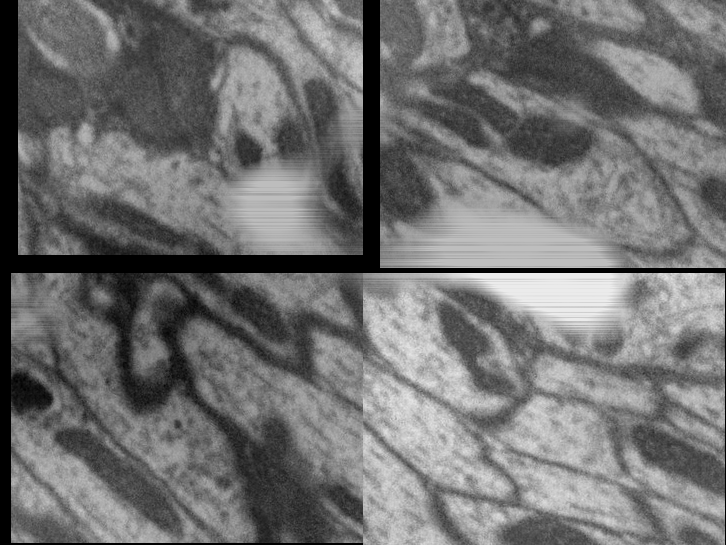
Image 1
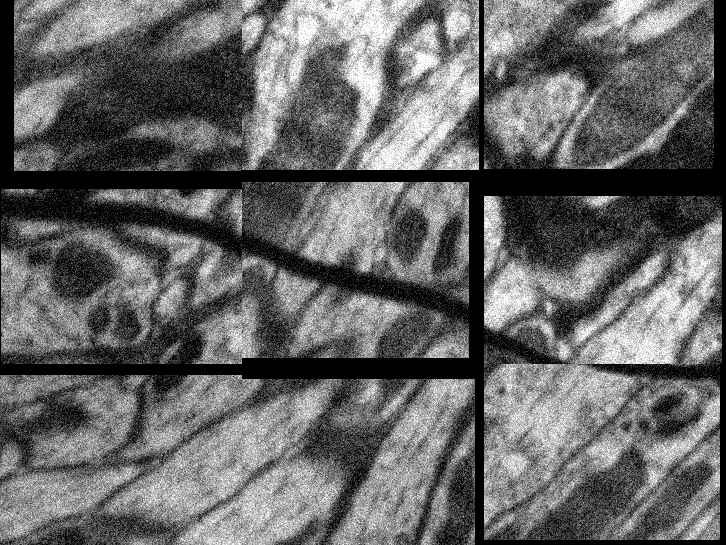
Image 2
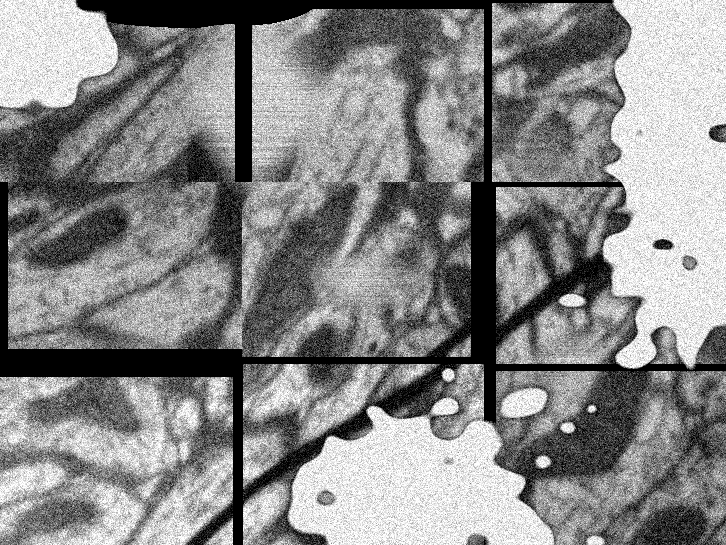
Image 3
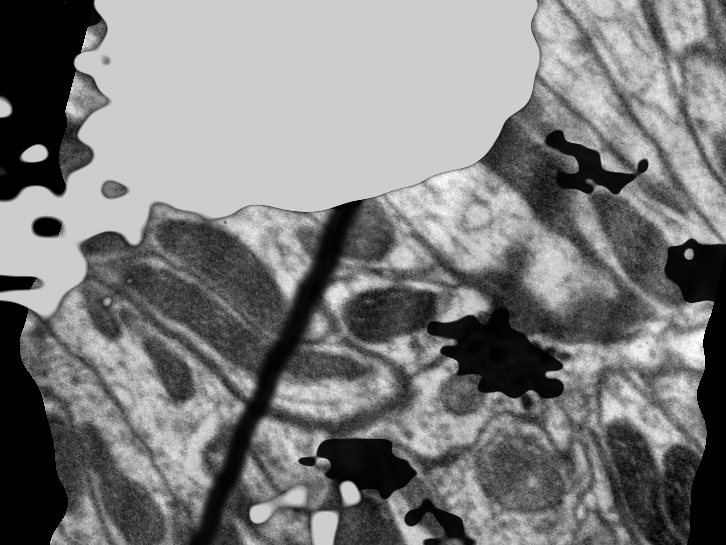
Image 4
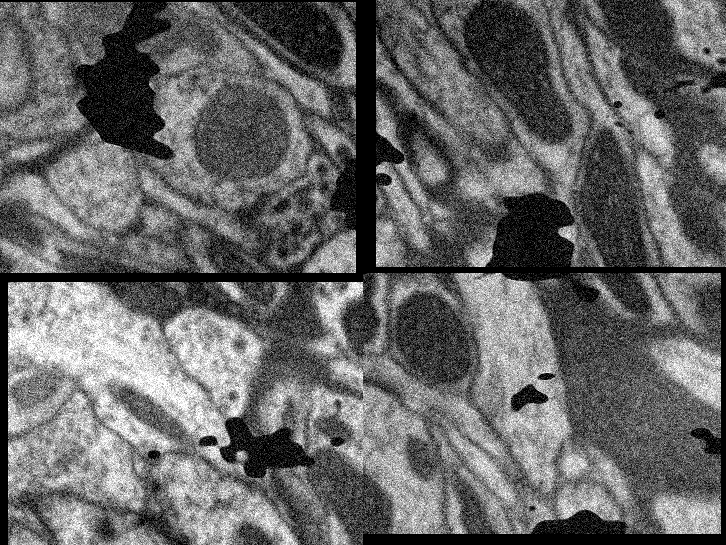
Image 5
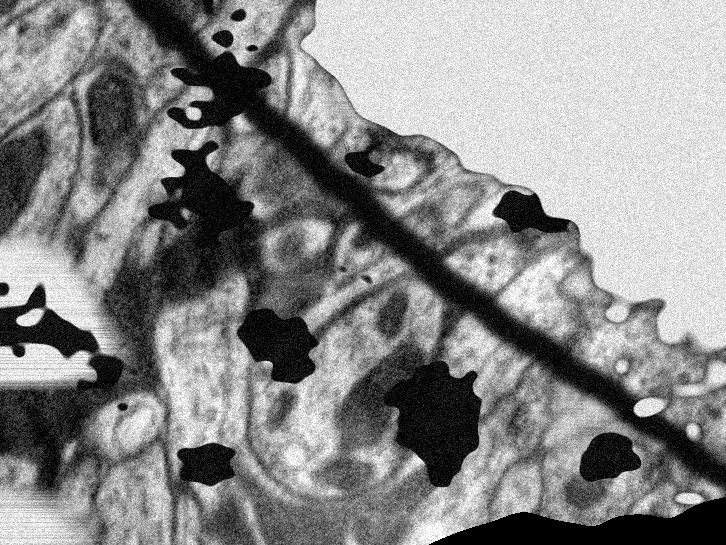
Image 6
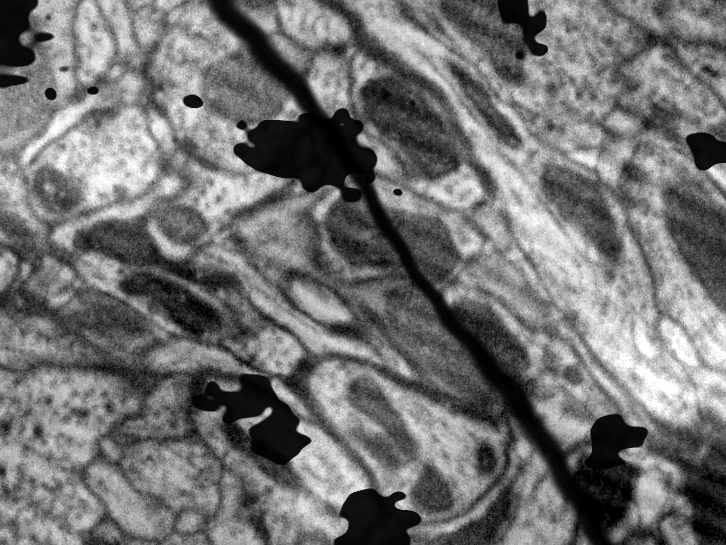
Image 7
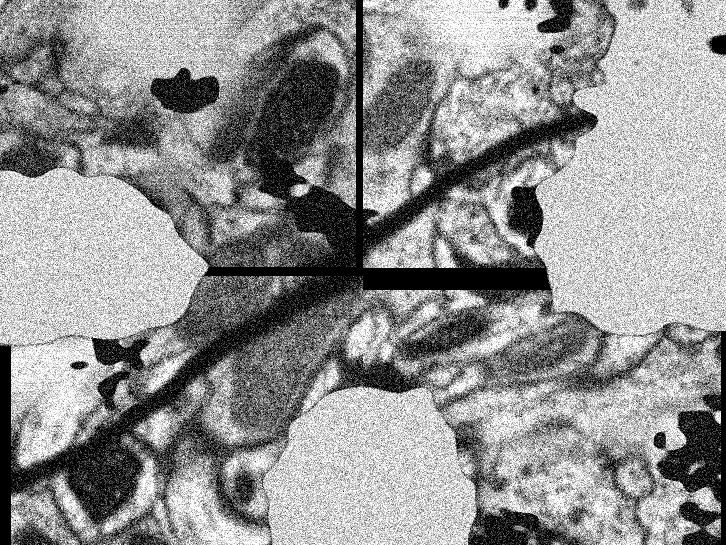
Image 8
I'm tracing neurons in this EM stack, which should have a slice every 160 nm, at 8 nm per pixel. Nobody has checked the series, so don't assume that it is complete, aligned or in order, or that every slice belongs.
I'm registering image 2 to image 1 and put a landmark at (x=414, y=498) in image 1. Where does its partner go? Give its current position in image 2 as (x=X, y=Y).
(x=261, y=499)

